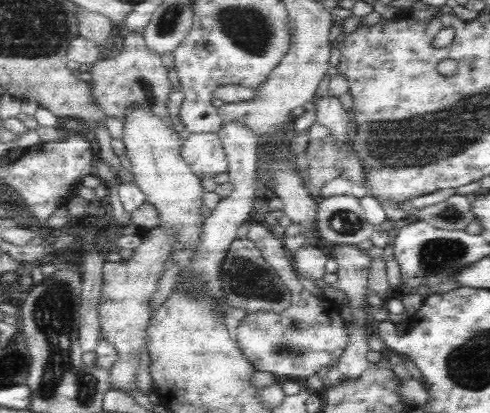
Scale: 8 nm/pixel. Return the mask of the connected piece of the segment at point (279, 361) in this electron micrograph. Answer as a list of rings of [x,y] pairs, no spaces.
[[[262,221],[249,226],[247,239],[262,252],[265,261],[291,290],[291,304],[286,312],[250,314],[241,323],[234,324],[237,343],[248,362],[254,370],[290,378],[308,378],[320,368],[338,362],[348,342],[348,329],[340,316],[340,305],[327,298],[315,298],[302,286],[297,272],[292,269],[292,258],[283,246],[284,240],[266,228]]]

